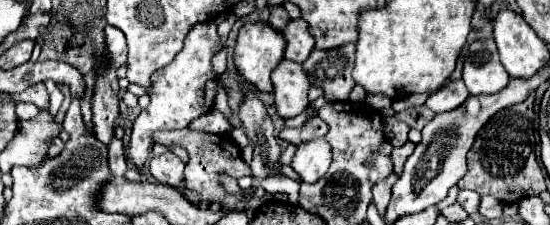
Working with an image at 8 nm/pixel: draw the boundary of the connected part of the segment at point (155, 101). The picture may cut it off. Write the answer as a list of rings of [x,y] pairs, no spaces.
[[[205,21],[205,23],[193,25],[185,37],[185,47],[181,49],[181,53],[167,67],[157,69],[151,75],[151,89],[149,89],[151,103],[133,121],[131,143],[127,149],[127,157],[131,157],[131,161],[135,165],[145,165],[147,151],[153,145],[155,131],[183,129],[193,119],[211,111],[211,107],[215,103],[217,87],[223,85],[221,75],[217,75],[213,71],[213,57],[217,55],[219,49],[221,49],[221,37],[217,33],[215,21]]]

